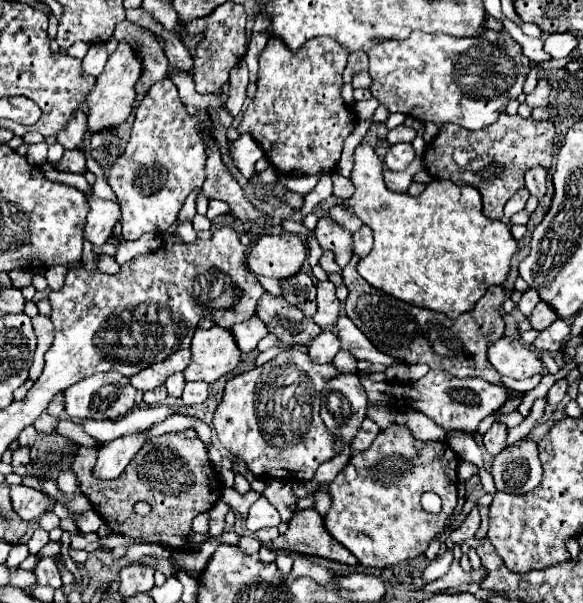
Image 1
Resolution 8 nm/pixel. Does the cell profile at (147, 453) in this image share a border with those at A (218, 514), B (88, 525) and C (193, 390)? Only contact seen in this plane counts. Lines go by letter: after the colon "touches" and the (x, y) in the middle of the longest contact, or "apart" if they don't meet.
A: touches (213, 505)
B: touches (99, 514)
C: apart

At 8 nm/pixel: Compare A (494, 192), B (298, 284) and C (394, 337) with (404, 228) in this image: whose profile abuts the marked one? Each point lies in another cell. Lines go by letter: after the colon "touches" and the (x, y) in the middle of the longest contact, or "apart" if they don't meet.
A: touches (473, 188)
B: apart
C: touches (414, 304)

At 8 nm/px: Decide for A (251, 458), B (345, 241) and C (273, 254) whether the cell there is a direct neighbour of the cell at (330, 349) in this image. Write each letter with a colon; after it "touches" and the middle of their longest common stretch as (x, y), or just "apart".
A: touches (316, 362)
B: apart
C: apart

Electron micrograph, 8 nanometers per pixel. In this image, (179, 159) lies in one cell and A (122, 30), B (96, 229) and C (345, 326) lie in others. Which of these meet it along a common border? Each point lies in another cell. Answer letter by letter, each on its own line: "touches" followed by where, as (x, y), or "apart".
A: touches (155, 83)
B: touches (120, 211)
C: apart

